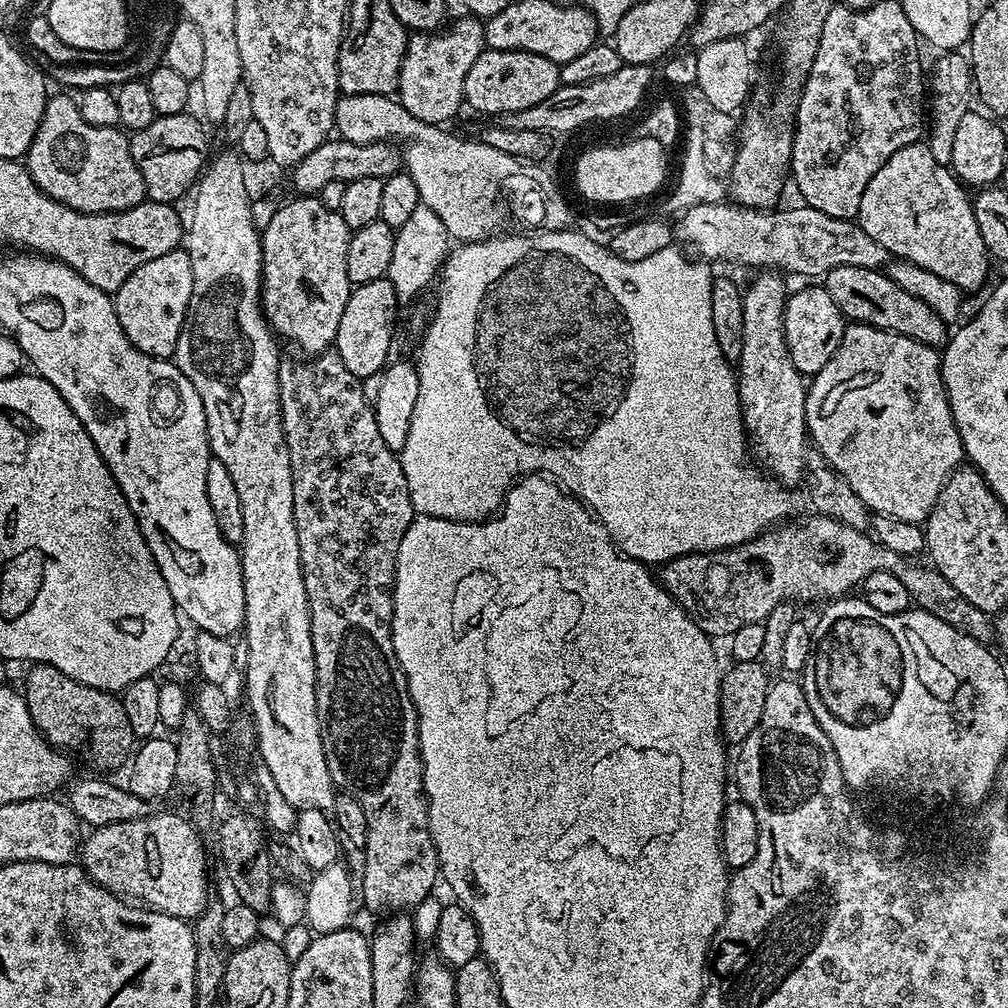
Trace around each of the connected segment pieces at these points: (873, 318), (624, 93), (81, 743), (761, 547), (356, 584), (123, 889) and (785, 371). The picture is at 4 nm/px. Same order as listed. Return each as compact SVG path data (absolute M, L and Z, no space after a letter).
M838 266L822 277L822 287L828 291L830 298L834 298L838 310L849 321L897 332L937 350L943 349L948 342L950 325L938 318L938 314L934 314L922 298L906 294L906 290L902 290L902 286L883 271L862 266Z
M623 64L614 74L607 78L598 78L585 84L561 84L538 106L530 106L530 110L508 112L502 117L503 127L514 130L538 130L555 134L555 132L576 132L595 120L620 120L628 116L644 100L648 87L652 84L653 65Z
M32 664L29 669L24 688L22 687L22 695L34 726L52 747L77 757L80 755L96 768L116 768L133 755L134 737L130 730L130 722L126 719L123 699L117 693L98 690L94 686L82 686L82 682L74 682L70 674L62 674L62 670L54 670L54 666L49 664Z
M819 514L804 516L801 520L789 519L781 523L775 530L761 532L745 544L733 548L723 548L717 552L695 552L689 556L679 556L668 561L659 569L658 579L665 590L673 596L682 610L701 628L707 636L713 638L732 637L742 626L759 624L767 618L774 606L785 602L801 602L800 600L816 600L819 596L836 598L846 594L855 584L863 585L868 576L876 571L888 571L906 586L911 596L911 603L921 612L934 614L934 618L942 618L959 632L964 632L982 645L988 646L994 640L994 624L989 613L978 610L974 602L966 602L938 569L927 563L915 564L915 559L894 553L885 545L879 544L867 531L860 531L843 524L833 517Z
M335 350L315 353L311 358L300 358L304 360L288 360L281 359L280 373L278 374L278 390L280 391L280 413L282 414L282 426L284 427L284 441L288 447L290 454L290 466L292 467L292 485L294 486L294 518L296 519L296 529L298 530L298 550L300 551L300 561L302 562L302 578L306 586L306 598L310 606L310 634L314 642L314 666L316 667L316 709L318 710L318 722L320 723L320 733L322 734L322 746L326 754L326 766L330 770L330 778L333 785L341 793L352 796L358 802L358 806L362 806L362 814L366 814L366 842L362 849L364 855L364 877L358 880L358 896L364 904L372 912L384 912L380 914L404 914L409 910L415 910L418 905L428 896L433 895L432 888L438 884L440 876L440 863L438 862L438 854L436 847L432 841L430 834L430 826L428 825L428 798L424 794L424 767L420 761L420 735L418 734L418 718L416 717L416 707L410 698L410 690L408 683L404 677L404 671L400 668L398 658L394 654L394 642L392 641L392 587L396 581L396 559L398 558L398 546L402 534L406 534L406 530L413 522L414 513L412 511L412 503L410 502L410 490L406 486L406 474L400 465L399 455L393 451L390 446L386 446L386 442L382 440L382 435L378 432L378 422L375 421L375 410L373 405L363 393L361 377L350 374L350 370L346 370L346 362L342 362L342 358Z
M162 812L158 816L149 814L141 820L114 822L101 828L92 828L82 844L82 867L92 881L101 884L115 896L155 908L179 920L195 922L209 907L208 901L208 856L204 853L205 838L191 820L183 815Z
M760 270L753 276L756 277L753 278L752 285L743 289L742 354L738 361L740 409L744 415L746 439L750 445L751 455L753 457L756 455L764 463L762 468L765 473L771 474L785 486L793 486L792 484L796 483L799 485L804 479L804 465L805 458L810 451L810 437L804 426L806 380L794 366L794 361L790 359L790 350L786 350L786 334L784 333L785 277L776 270Z

